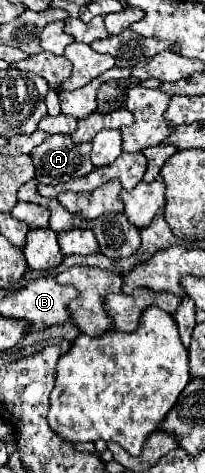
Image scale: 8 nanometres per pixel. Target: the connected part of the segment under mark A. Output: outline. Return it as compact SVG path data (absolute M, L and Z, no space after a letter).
M66 134L48 136L30 156L40 184L62 184L94 170L90 162L90 144L74 144Z

